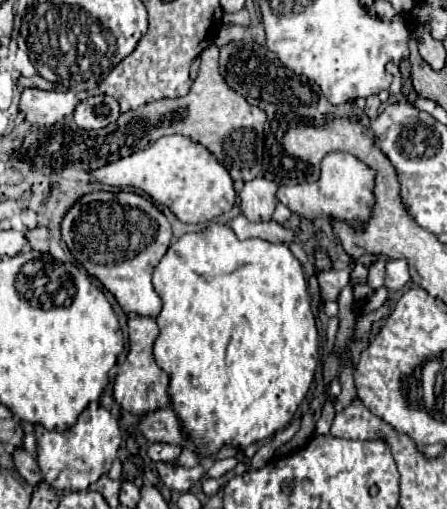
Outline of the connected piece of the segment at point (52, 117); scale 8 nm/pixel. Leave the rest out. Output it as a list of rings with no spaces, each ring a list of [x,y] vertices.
[[[24,89],[20,99],[20,111],[26,121],[38,127],[54,125],[74,111],[80,103],[80,97],[72,91],[42,91],[42,89]]]

